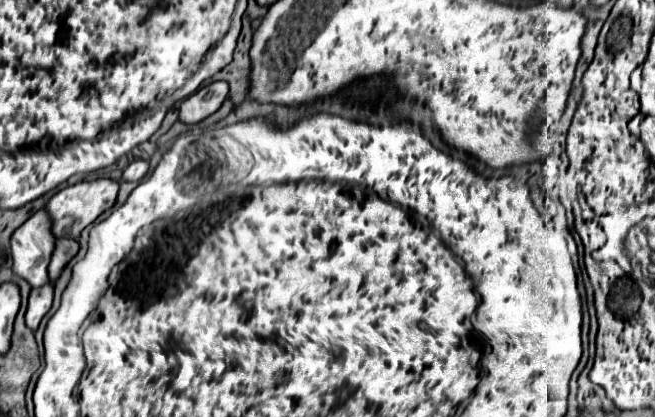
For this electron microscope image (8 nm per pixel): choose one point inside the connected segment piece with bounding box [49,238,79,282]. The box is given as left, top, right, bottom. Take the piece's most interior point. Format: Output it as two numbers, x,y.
66,248

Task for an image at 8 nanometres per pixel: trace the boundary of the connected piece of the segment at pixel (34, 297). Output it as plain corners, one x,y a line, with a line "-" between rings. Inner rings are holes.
45,284
41,288
33,288
29,296
29,306
27,306
27,326
31,330
37,330
41,318
49,312
53,304
53,284

